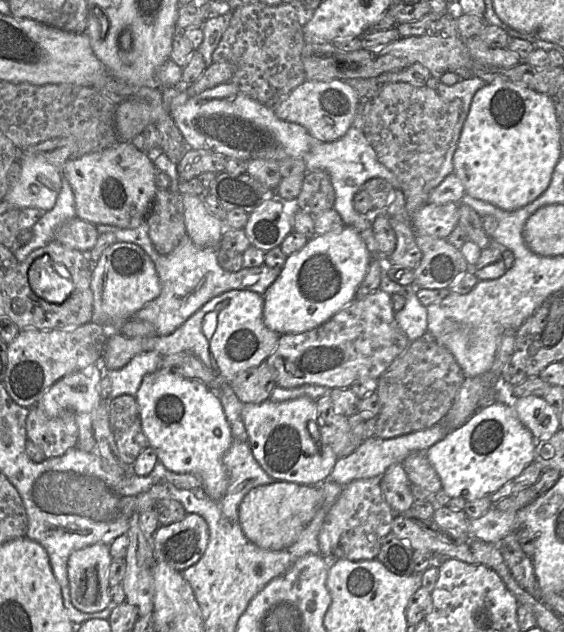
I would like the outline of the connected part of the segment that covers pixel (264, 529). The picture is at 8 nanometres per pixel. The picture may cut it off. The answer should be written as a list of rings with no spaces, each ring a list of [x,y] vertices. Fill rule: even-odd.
[[[274,481],[257,486],[244,496],[238,509],[239,523],[245,536],[255,545],[277,551],[296,541],[323,502],[324,494],[319,485]]]

